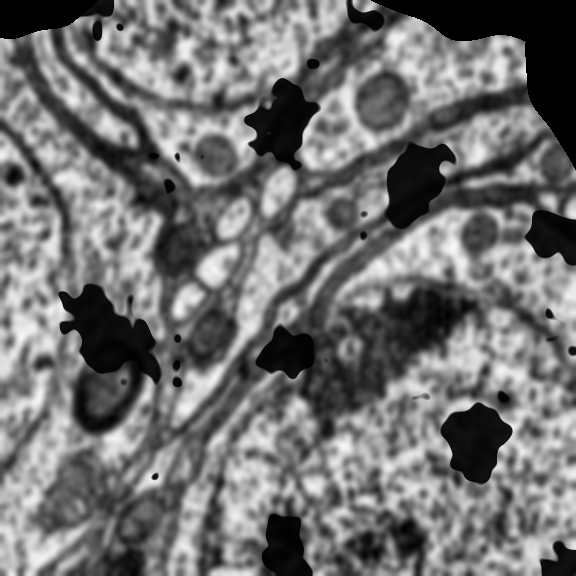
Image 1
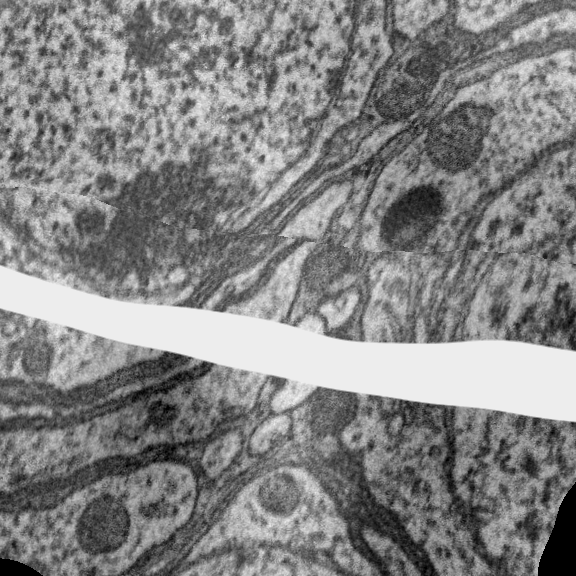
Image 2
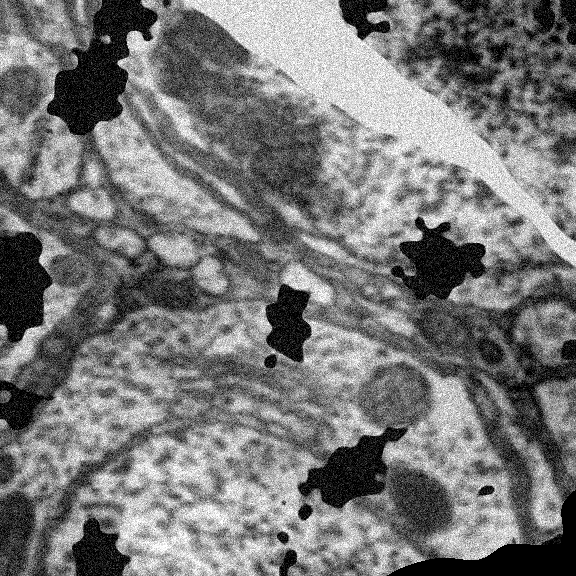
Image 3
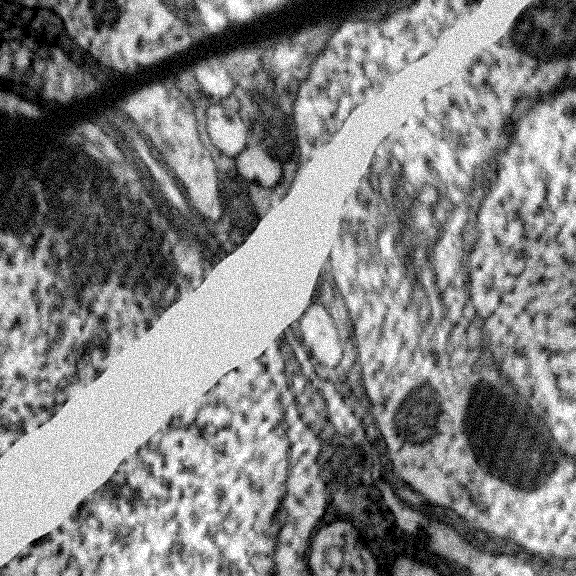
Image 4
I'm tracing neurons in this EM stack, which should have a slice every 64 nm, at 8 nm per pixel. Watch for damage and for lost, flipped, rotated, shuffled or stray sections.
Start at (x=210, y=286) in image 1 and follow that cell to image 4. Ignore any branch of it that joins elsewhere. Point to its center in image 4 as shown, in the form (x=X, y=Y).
(x=225, y=129)

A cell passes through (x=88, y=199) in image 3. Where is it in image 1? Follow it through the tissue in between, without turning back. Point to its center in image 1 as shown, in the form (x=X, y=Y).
(x=278, y=190)

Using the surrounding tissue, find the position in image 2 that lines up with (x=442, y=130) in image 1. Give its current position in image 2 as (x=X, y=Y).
(x=56, y=474)

